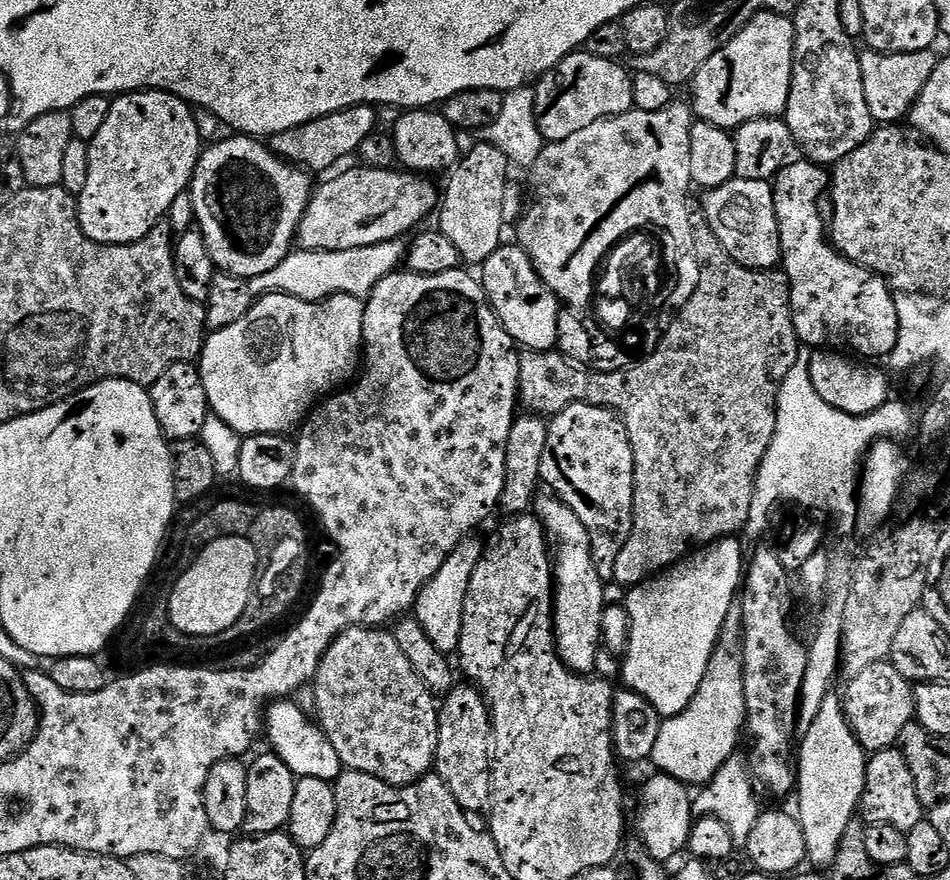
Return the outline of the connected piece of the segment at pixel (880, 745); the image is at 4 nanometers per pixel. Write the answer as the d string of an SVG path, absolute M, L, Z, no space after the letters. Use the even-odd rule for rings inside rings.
M883 660L851 677L847 683L848 689L842 692L844 713L865 753L897 747L902 730L916 720L916 693L912 681L898 674L888 660Z

